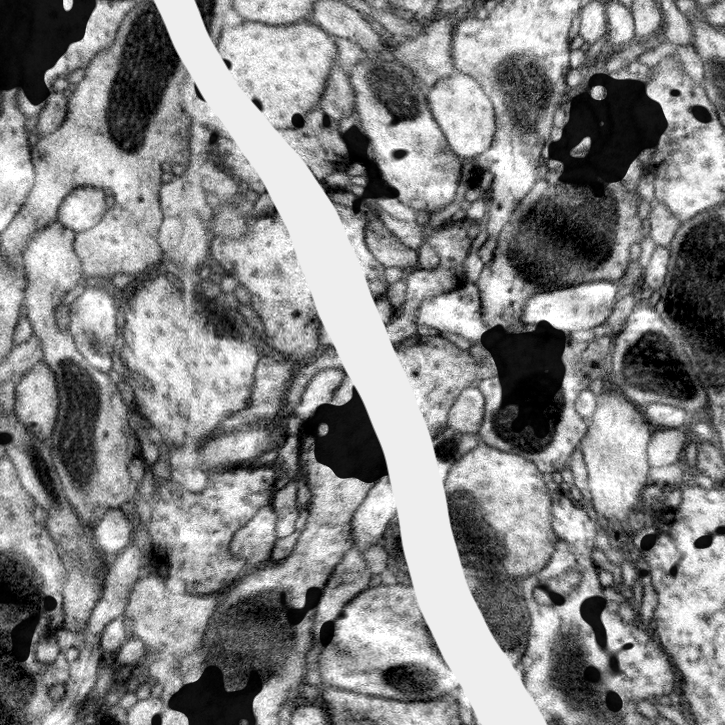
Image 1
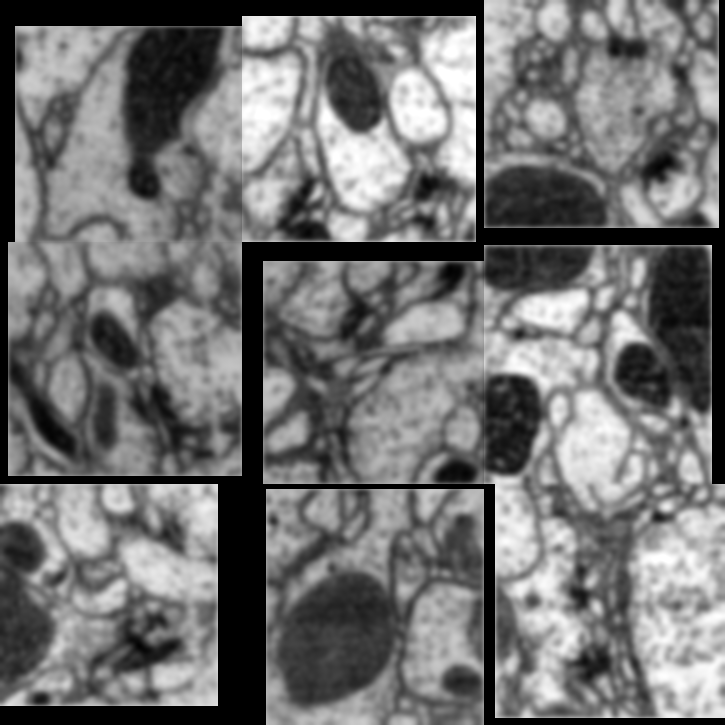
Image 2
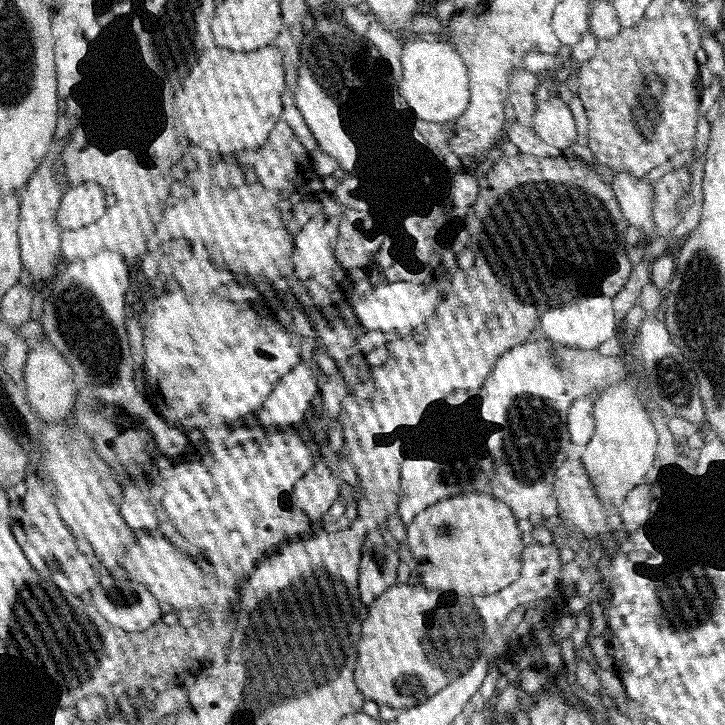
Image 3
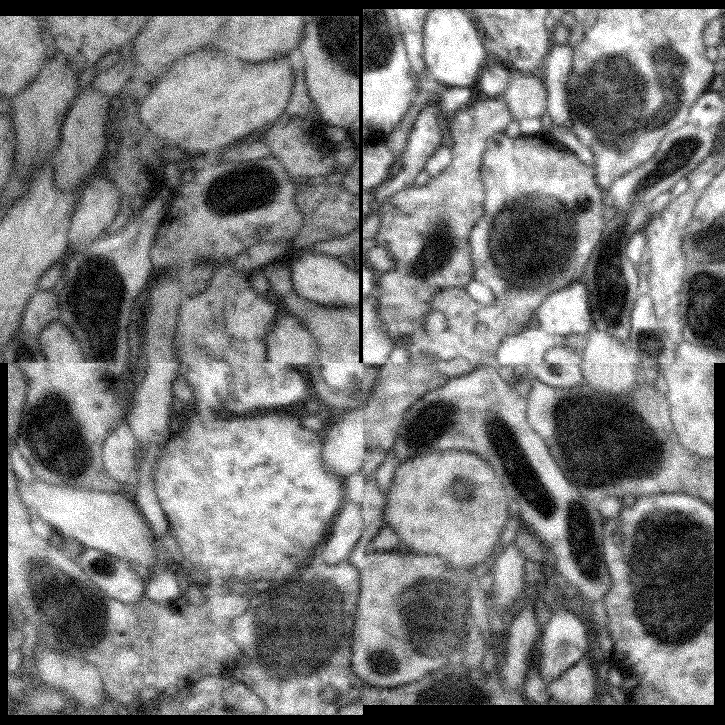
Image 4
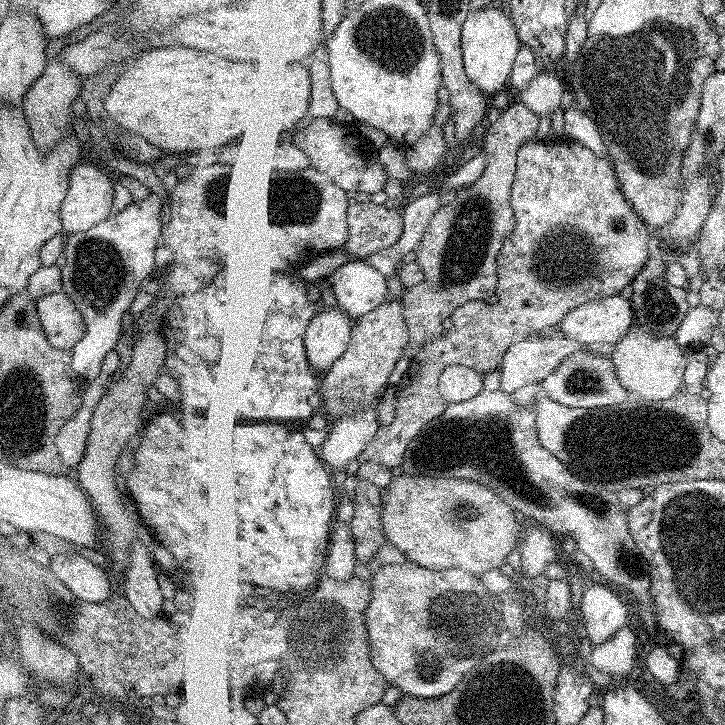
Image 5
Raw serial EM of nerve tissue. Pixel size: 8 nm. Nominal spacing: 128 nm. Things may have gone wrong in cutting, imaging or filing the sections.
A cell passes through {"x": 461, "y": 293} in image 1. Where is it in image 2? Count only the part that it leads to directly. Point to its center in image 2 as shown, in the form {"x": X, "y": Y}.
{"x": 446, "y": 318}

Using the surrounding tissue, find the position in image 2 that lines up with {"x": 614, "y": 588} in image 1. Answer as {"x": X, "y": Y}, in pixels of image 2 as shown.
{"x": 598, "y": 592}

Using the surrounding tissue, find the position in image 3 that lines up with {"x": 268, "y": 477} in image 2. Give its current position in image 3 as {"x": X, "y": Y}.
{"x": 255, "y": 456}

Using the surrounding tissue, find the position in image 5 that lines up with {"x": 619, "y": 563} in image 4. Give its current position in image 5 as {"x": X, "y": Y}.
{"x": 648, "y": 545}

